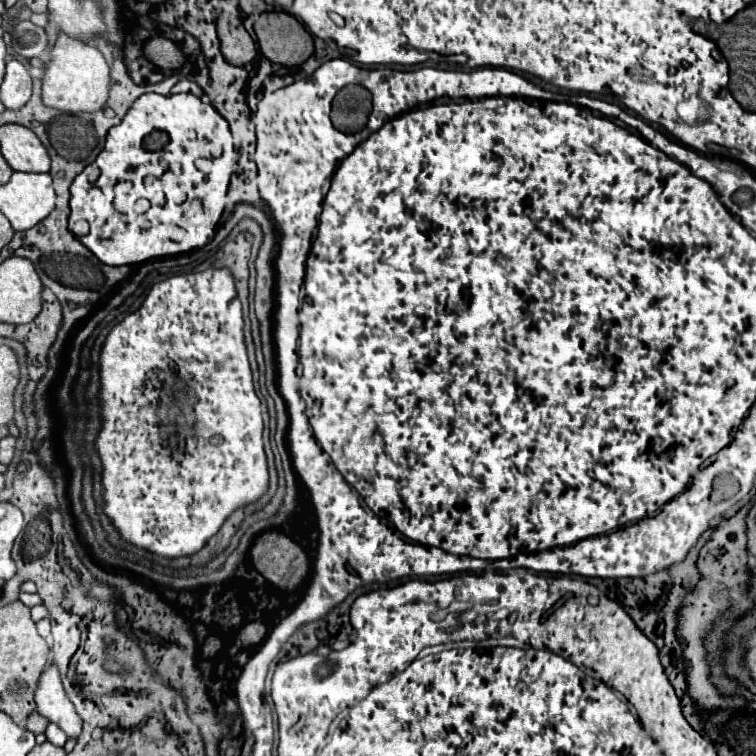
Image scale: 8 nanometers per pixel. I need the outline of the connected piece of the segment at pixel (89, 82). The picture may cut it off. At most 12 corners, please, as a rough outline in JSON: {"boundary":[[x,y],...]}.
{"boundary":[[58,37],[44,105],[100,111],[112,85],[94,45]]}

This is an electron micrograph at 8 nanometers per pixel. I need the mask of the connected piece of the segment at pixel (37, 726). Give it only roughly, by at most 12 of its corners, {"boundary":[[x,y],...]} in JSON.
{"boundary":[[38,711],[28,717],[26,729],[36,733],[44,733],[48,727]]}

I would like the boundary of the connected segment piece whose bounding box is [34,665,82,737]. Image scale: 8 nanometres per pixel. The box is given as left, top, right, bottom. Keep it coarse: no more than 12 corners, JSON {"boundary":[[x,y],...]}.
{"boundary":[[48,665],[36,687],[36,707],[78,737],[82,719],[60,671]]}

